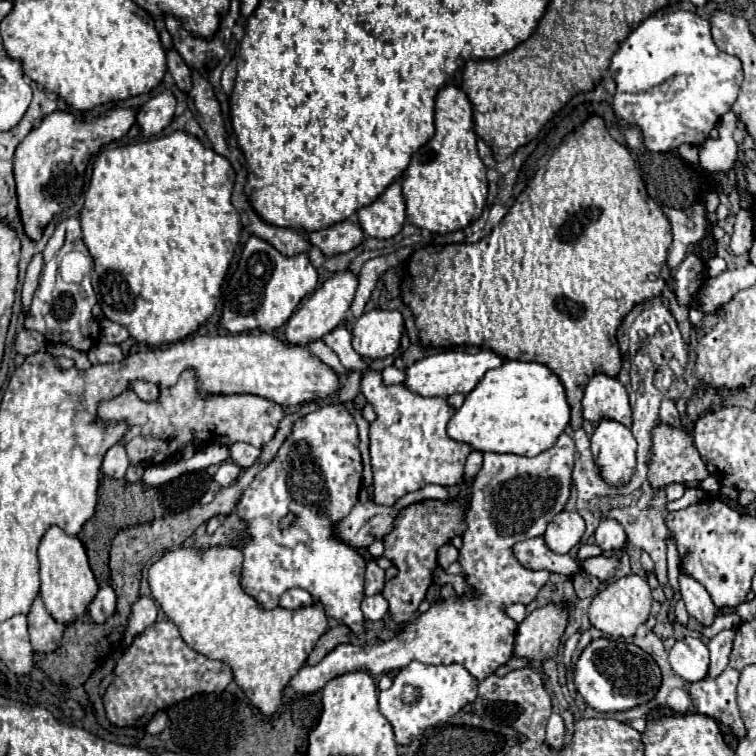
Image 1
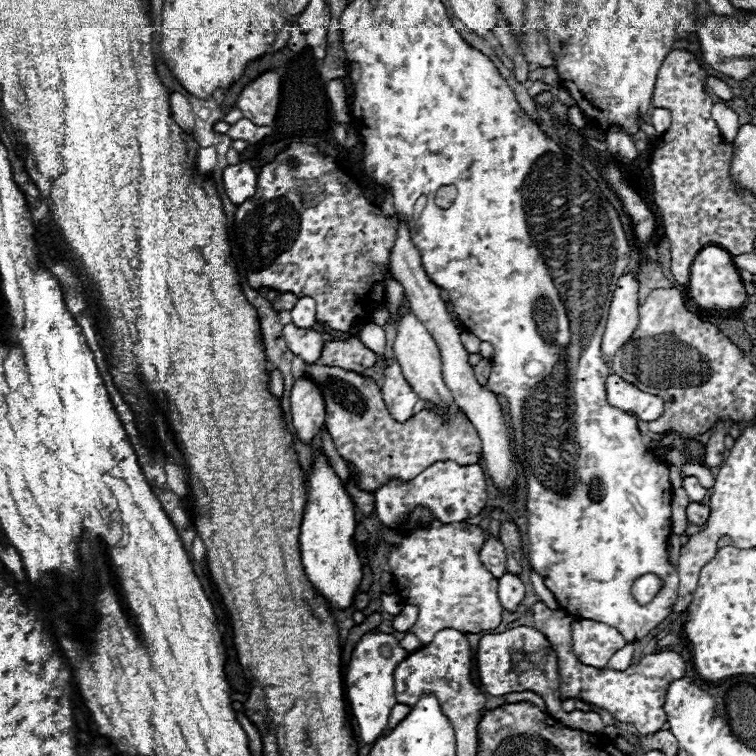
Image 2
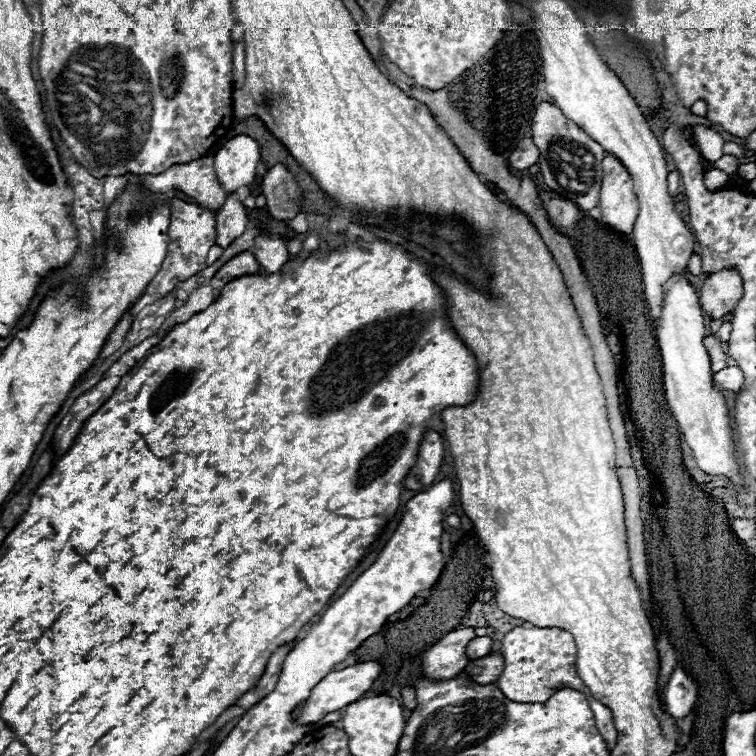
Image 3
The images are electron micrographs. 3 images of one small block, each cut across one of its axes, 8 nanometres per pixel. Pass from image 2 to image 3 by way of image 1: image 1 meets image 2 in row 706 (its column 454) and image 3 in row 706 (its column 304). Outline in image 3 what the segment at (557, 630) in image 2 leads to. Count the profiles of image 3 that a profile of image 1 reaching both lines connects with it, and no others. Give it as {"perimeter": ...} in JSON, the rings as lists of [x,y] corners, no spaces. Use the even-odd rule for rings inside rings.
{"perimeter":[[[676,668],[664,688],[664,708],[672,718],[684,718],[696,704],[698,688],[696,682],[682,670]]]}

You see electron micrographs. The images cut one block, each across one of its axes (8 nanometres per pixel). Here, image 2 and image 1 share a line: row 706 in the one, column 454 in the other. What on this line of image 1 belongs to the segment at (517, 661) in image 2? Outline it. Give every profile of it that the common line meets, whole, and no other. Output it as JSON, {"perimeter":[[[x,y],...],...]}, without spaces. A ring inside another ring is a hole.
{"perimeter":[[[444,544],[438,552],[438,564],[446,570],[450,564],[456,562],[459,557],[458,549],[454,548],[452,544]]]}

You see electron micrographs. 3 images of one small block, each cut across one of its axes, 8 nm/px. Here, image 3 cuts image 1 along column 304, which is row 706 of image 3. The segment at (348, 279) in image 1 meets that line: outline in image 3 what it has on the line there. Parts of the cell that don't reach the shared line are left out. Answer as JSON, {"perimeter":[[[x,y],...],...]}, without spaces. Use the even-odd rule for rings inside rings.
{"perimeter":[[[364,662],[364,664],[354,664],[354,666],[348,666],[344,670],[334,670],[330,674],[326,674],[310,692],[310,698],[306,702],[302,702],[300,710],[298,710],[298,716],[296,716],[296,722],[300,726],[306,726],[306,724],[314,724],[314,722],[320,722],[326,714],[330,712],[336,712],[352,702],[356,702],[360,696],[364,696],[370,686],[374,684],[374,680],[378,678],[380,674],[380,664],[378,662]]]}

